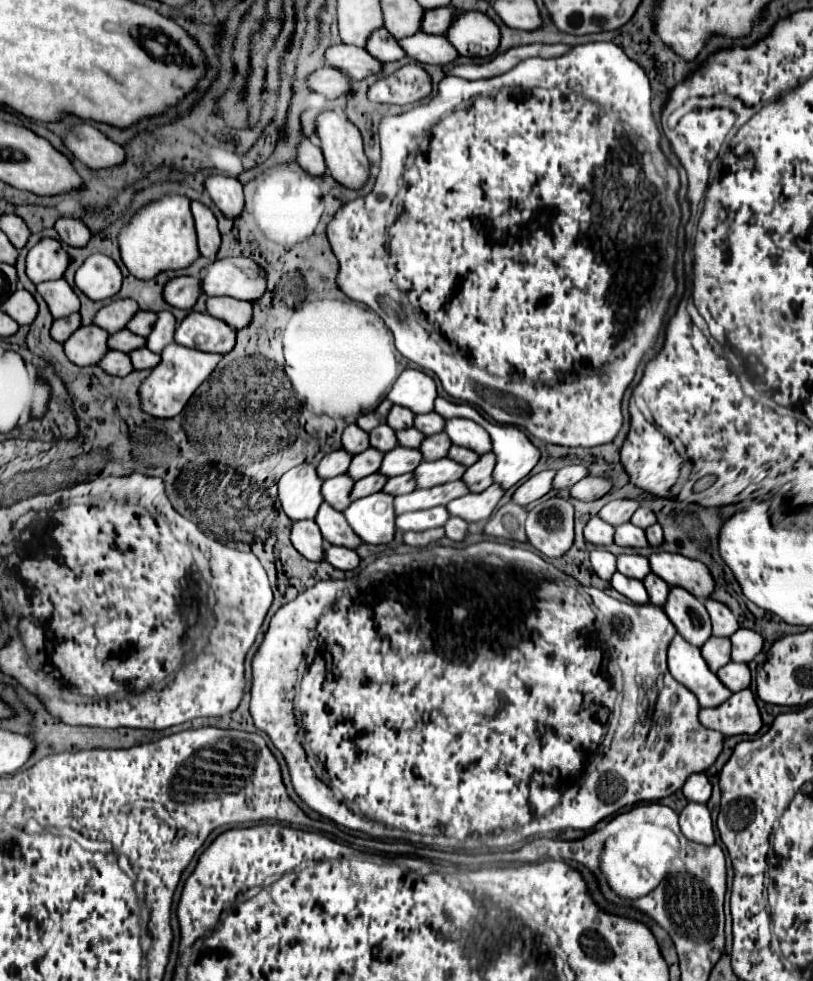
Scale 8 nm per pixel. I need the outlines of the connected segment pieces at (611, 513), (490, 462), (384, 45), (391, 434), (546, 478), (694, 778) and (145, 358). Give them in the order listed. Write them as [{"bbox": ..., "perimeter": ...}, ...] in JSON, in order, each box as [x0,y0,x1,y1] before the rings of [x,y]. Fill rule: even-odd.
[{"bbox":[599,499,639,527],"perimeter":[[[615,499],[615,501],[607,503],[607,505],[599,511],[599,517],[601,517],[603,521],[607,521],[609,525],[617,527],[617,525],[627,523],[637,509],[639,509],[639,503],[633,501],[633,499]]]},{"bbox":[463,453,495,493],"perimeter":[[[485,453],[485,455],[481,455],[481,459],[475,465],[467,467],[463,481],[467,483],[471,493],[481,493],[489,485],[493,485],[493,465],[495,465],[493,453]]]},{"bbox":[367,27,405,63],"perimeter":[[[385,27],[377,29],[377,31],[369,37],[369,41],[367,41],[367,51],[369,51],[373,57],[377,57],[379,61],[383,61],[383,63],[387,63],[387,61],[399,61],[401,57],[405,57],[405,51],[401,49],[399,41],[397,41]]]},{"bbox":[369,425,399,453],"perimeter":[[[379,425],[369,435],[371,435],[371,447],[379,449],[381,453],[387,453],[389,449],[395,449],[399,445],[395,431],[389,429],[389,425]]]},{"bbox":[513,471,555,507],"perimeter":[[[543,471],[535,477],[529,477],[527,481],[523,481],[517,487],[517,491],[513,495],[513,501],[525,507],[525,505],[541,499],[543,495],[547,495],[553,489],[553,477],[555,477],[555,471]]]},{"bbox":[683,773,711,803],"perimeter":[[[693,773],[683,785],[683,795],[687,797],[687,801],[707,803],[711,797],[711,783],[709,783],[707,775],[705,773]]]},{"bbox":[129,347,161,369],"perimeter":[[[147,347],[137,349],[137,351],[129,353],[129,355],[131,355],[131,361],[133,361],[135,369],[153,369],[153,367],[157,367],[161,363],[161,355],[155,355]]]}]

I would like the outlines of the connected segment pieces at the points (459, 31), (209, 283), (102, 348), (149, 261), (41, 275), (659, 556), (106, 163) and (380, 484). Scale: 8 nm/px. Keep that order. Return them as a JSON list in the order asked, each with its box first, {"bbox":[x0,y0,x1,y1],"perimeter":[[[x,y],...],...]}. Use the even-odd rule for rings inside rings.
[{"bbox":[447,11,501,57],"perimeter":[[[461,11],[447,31],[449,41],[465,57],[489,57],[501,41],[499,27],[479,11]]]},{"bbox":[203,257,267,301],"perimeter":[[[247,257],[215,261],[203,279],[205,295],[227,295],[241,301],[259,301],[267,289],[265,269]]]},{"bbox":[65,325,109,367],"perimeter":[[[89,325],[89,327],[79,327],[65,343],[65,353],[67,357],[79,365],[79,367],[89,367],[89,365],[97,365],[101,361],[101,357],[109,351],[107,341],[109,341],[109,333],[97,325]]]},{"bbox":[119,195,199,281],"perimeter":[[[167,195],[161,201],[139,209],[131,223],[121,229],[119,249],[129,273],[143,281],[149,281],[149,277],[157,277],[157,273],[163,271],[177,271],[189,267],[199,257],[189,199],[181,195]]]},{"bbox":[27,239,69,285],"perimeter":[[[41,239],[27,255],[27,277],[37,285],[61,279],[69,265],[69,257],[55,239]]]},{"bbox":[649,551,715,599],"perimeter":[[[659,551],[649,557],[649,563],[653,573],[659,575],[663,581],[667,581],[669,585],[681,585],[699,599],[711,597],[715,589],[715,581],[701,561],[687,559],[677,553]]]},{"bbox":[63,123,125,169],"perimeter":[[[79,123],[63,139],[63,143],[73,151],[73,155],[89,165],[91,169],[111,169],[125,163],[125,149],[111,139],[107,139],[99,129],[89,123]]]},{"bbox":[351,473,387,501],"perimeter":[[[373,473],[373,475],[369,475],[369,477],[363,477],[363,479],[355,481],[355,487],[353,487],[353,491],[351,491],[351,499],[357,501],[357,499],[361,499],[361,497],[367,497],[367,495],[373,495],[373,493],[383,491],[385,481],[387,481],[387,477],[381,475],[381,473]]]}]

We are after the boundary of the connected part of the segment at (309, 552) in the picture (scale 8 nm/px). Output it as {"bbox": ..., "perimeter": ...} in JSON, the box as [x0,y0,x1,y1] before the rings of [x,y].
{"bbox":[291,521,325,561],"perimeter":[[[315,521],[293,523],[291,543],[309,561],[323,561],[323,557],[325,557],[323,537],[321,537],[321,531],[317,529]]]}

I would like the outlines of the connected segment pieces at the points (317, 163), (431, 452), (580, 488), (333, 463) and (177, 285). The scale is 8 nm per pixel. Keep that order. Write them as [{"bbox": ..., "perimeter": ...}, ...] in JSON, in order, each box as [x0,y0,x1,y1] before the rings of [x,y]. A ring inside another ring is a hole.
[{"bbox":[297,137,327,175],"perimeter":[[[303,137],[299,151],[297,151],[297,163],[309,173],[309,175],[327,175],[327,165],[323,159],[323,153],[319,147],[315,147],[307,137]]]},{"bbox":[419,433,453,461],"perimeter":[[[437,433],[437,435],[427,437],[427,439],[423,441],[423,445],[419,447],[419,451],[423,453],[425,461],[437,461],[437,459],[441,459],[441,457],[447,457],[451,445],[453,445],[453,443],[449,441],[447,433]]]},{"bbox":[569,477,611,501],"perimeter":[[[585,477],[583,481],[579,481],[577,485],[573,485],[569,491],[571,491],[571,497],[575,499],[581,499],[581,501],[593,501],[593,499],[599,499],[599,497],[605,497],[609,491],[611,491],[611,481],[609,479],[603,479],[603,477]]]},{"bbox":[317,449,353,479],"perimeter":[[[345,449],[333,451],[333,453],[329,453],[329,455],[325,455],[321,459],[321,463],[317,465],[317,473],[319,473],[321,479],[343,475],[343,473],[347,473],[351,459],[353,459],[353,455],[351,453],[345,453]]]},{"bbox":[165,277,201,309],"perimeter":[[[177,277],[165,285],[165,301],[177,309],[191,309],[201,295],[199,277]]]}]

